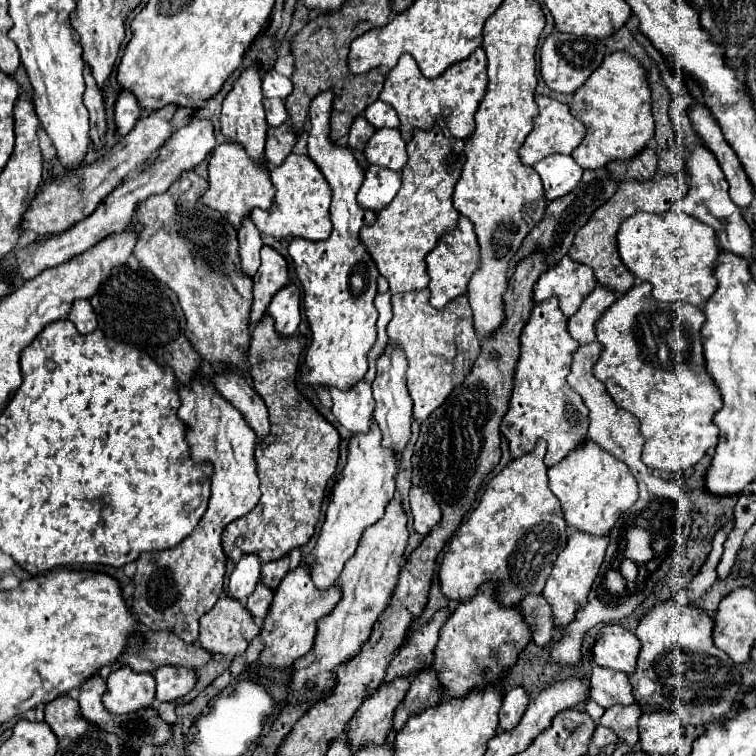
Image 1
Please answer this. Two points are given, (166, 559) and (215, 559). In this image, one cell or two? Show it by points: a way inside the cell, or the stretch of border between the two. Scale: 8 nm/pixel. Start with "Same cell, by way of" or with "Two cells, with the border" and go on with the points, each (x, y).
Same cell, by way of (186, 573)

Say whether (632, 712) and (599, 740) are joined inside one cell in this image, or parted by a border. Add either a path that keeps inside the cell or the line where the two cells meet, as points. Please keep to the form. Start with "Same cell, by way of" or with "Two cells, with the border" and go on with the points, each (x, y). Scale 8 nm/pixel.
Two cells, with the border (599, 724), (615, 732), (616, 737), (619, 738), (619, 741)

